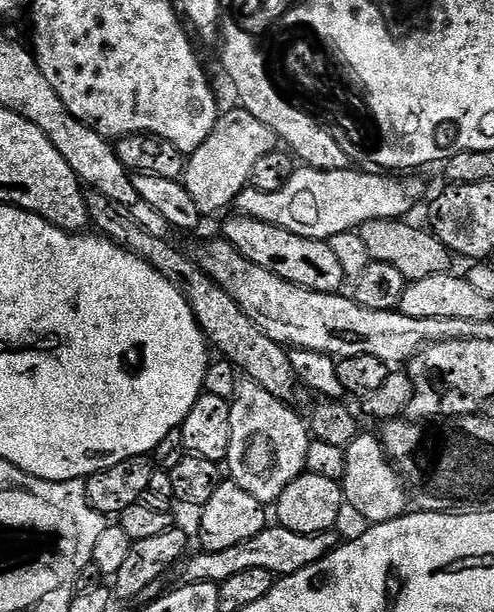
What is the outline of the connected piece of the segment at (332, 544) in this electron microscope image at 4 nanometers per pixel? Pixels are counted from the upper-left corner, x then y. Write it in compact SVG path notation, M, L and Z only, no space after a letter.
M266 525L255 537L251 537L251 541L243 541L243 545L234 545L232 549L223 549L219 553L198 550L197 555L190 554L180 564L181 577L179 579L181 583L216 583L219 585L223 581L227 581L227 577L232 577L235 573L243 573L243 569L267 569L275 577L299 573L299 569L307 569L311 565L315 565L320 559L327 558L338 547L337 534L336 530L315 533L314 535L291 533L291 529L280 525Z

